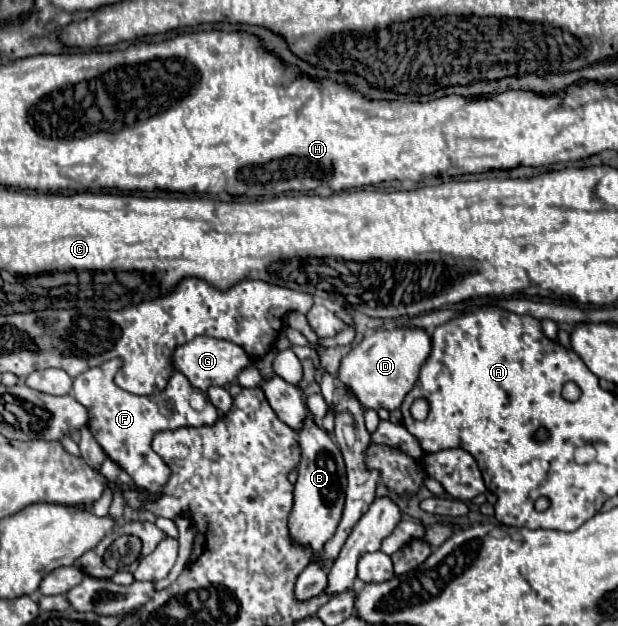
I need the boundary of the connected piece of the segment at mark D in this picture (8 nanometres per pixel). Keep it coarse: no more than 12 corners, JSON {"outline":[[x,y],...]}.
{"outline":[[421,328],[375,330],[337,378],[363,408],[395,410],[429,354]]}

